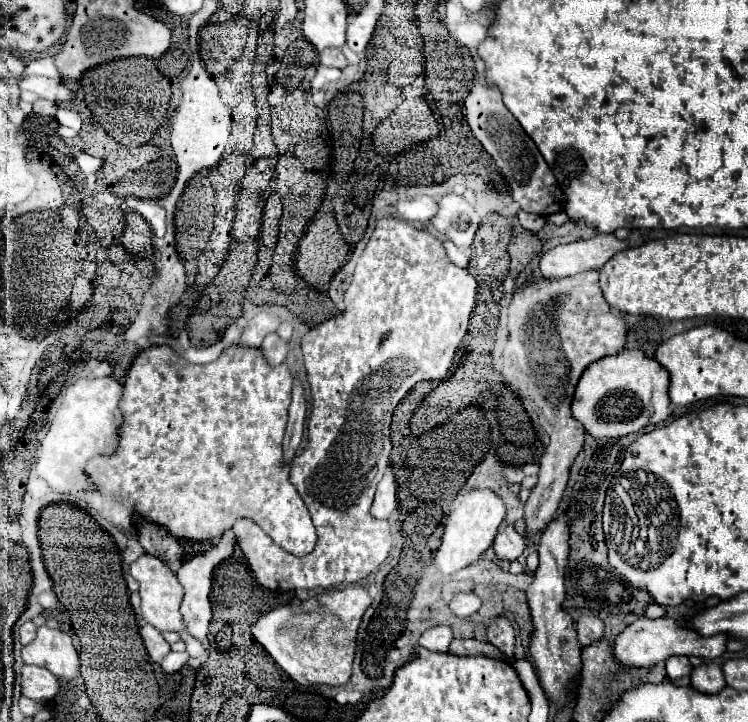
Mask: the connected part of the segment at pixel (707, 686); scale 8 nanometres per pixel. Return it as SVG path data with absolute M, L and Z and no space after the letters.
M704 662L698 668L694 668L690 680L692 680L692 688L704 694L716 694L726 686L722 666L714 662Z

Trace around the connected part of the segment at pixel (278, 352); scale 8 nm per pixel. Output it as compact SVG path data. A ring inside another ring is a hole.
M268 334L260 346L266 362L270 366L278 366L284 358L286 358L286 352L288 352L288 346L284 340L280 340L276 334Z

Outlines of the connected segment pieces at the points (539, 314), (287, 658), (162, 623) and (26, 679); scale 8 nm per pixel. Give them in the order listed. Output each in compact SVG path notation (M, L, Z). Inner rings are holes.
M588 270L588 272L562 276L562 278L542 278L526 284L524 288L518 288L508 308L508 330L510 330L510 336L508 336L508 346L504 348L504 376L516 378L518 386L526 388L528 398L536 408L538 420L546 430L546 434L550 436L550 444L540 458L538 484L532 488L532 494L526 502L528 538L532 538L544 524L552 520L552 514L556 512L562 492L566 488L570 466L584 444L584 426L578 420L574 420L570 412L574 388L588 364L604 356L616 354L624 348L628 330L626 330L624 318L614 314L608 302L604 300L602 290L598 286L598 270Z
M358 584L348 586L348 588L336 588L336 590L322 592L322 594L308 598L300 606L292 606L292 604L278 606L272 612L258 618L250 630L252 630L252 636L262 644L262 648L272 656L272 660L294 682L344 686L352 674L358 626L362 622L364 610L370 606L370 602L372 602L372 598ZM318 608L326 608L332 616L318 618L312 612ZM298 618L306 618L306 622L300 622Z
M142 554L136 562L130 564L130 574L140 584L140 598L142 598L142 616L144 616L144 620L148 624L156 626L160 632L176 632L176 634L180 634L181 640L186 644L186 652L188 652L190 657L197 658L205 654L206 650L200 641L189 634L186 624L182 624L180 605L182 596L184 596L184 590L180 588L180 582L170 572L170 568L164 562L160 562L156 556Z
M24 666L22 668L22 694L32 700L48 702L60 690L58 678L52 672L46 672L38 666Z

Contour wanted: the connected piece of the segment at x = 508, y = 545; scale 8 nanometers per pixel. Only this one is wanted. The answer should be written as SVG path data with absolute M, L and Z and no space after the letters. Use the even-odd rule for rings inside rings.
M504 526L504 528L498 532L492 548L494 548L494 554L496 554L498 560L508 560L508 562L512 562L512 560L516 560L518 556L522 556L522 552L524 552L524 548L526 548L526 542L524 542L524 538L514 530L514 526Z

